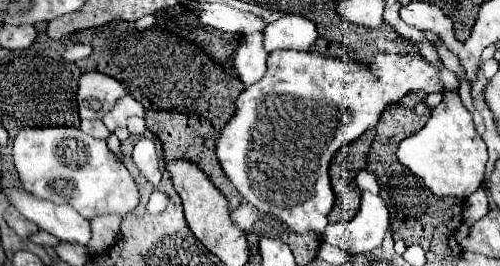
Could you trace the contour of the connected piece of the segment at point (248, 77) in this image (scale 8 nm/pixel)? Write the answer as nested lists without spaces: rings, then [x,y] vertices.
[[[256,31],[250,35],[244,35],[238,53],[234,57],[234,67],[238,77],[242,79],[244,87],[256,83],[256,79],[262,79],[266,71],[266,49],[264,49],[264,33]]]

